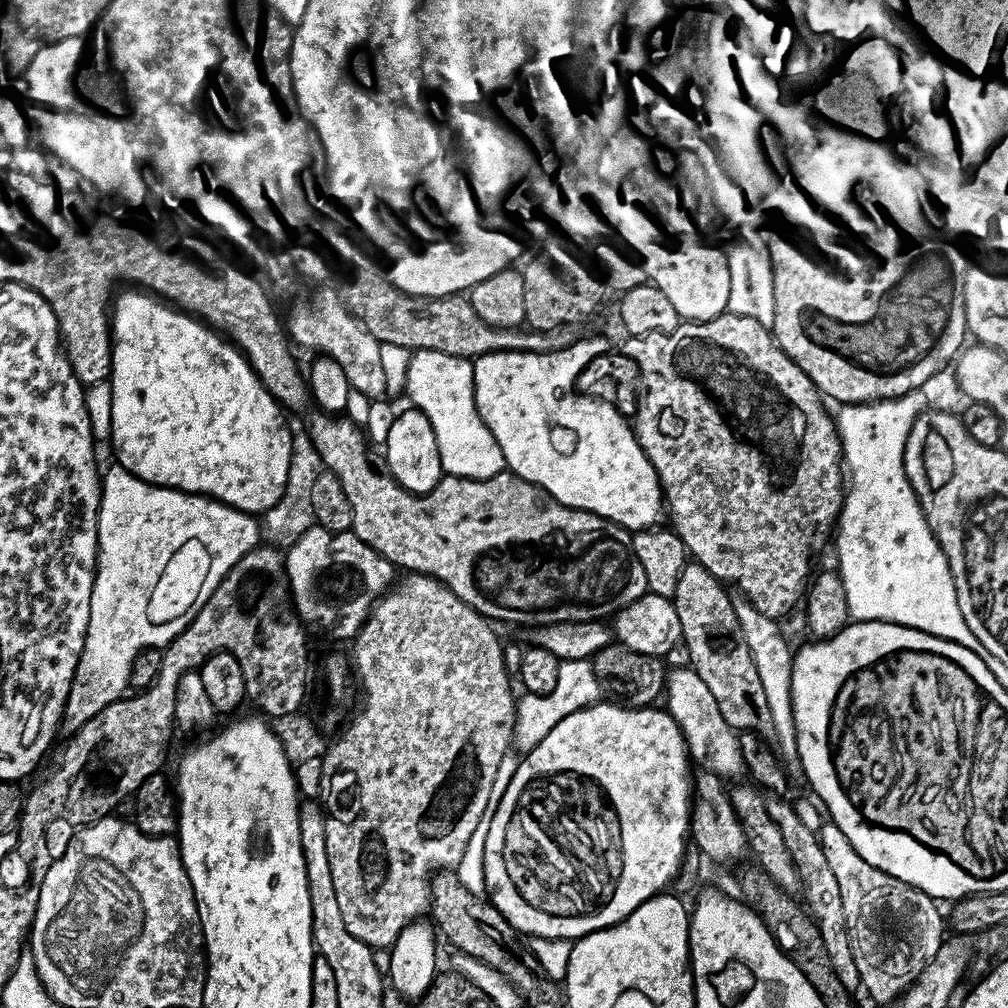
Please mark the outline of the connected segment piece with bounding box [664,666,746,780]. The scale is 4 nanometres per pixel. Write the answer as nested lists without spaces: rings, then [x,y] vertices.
[[[690,666],[671,669],[665,679],[665,700],[666,710],[676,720],[685,737],[689,757],[695,765],[697,762],[699,769],[713,772],[726,780],[736,780],[745,775],[746,768],[742,761],[739,737],[735,729],[722,718],[714,694],[706,686],[706,682],[698,677],[696,671]]]

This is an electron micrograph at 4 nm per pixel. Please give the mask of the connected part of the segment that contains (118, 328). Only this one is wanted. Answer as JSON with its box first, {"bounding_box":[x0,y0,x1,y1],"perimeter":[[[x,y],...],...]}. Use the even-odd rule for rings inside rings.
{"bounding_box":[110,290,293,514],"perimeter":[[[128,290],[114,300],[114,311],[110,316],[110,335],[112,338],[112,448],[116,451],[115,463],[134,474],[147,484],[155,484],[162,488],[174,488],[181,492],[190,492],[197,496],[206,496],[228,504],[240,512],[264,514],[275,509],[284,499],[284,487],[290,470],[291,440],[293,429],[284,425],[280,417],[281,405],[260,384],[260,380],[252,371],[251,364],[244,358],[243,352],[233,346],[223,335],[205,326],[199,319],[153,298],[142,290]]]}

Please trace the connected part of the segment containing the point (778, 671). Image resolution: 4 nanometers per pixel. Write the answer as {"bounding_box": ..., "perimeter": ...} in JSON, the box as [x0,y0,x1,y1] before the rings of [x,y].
{"bounding_box":[735,600,796,758],"perimeter":[[[747,600],[735,601],[738,622],[742,626],[742,638],[746,638],[746,646],[750,646],[750,658],[754,658],[754,667],[758,669],[758,679],[762,682],[762,691],[766,694],[766,702],[770,705],[770,718],[775,735],[780,735],[784,743],[784,752],[790,758],[796,756],[796,723],[792,709],[792,658],[794,648],[788,645],[781,625],[775,620],[766,618],[762,610],[758,610]]]}

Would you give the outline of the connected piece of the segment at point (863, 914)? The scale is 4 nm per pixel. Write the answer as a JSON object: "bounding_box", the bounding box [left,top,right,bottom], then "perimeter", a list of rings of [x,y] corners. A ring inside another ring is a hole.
{"bounding_box":[818,822,946,1004],"perimeter":[[[831,822],[824,824],[818,830],[820,844],[823,846],[826,862],[829,863],[830,870],[833,871],[841,891],[842,910],[845,911],[850,950],[853,951],[861,987],[880,1004],[888,1004],[892,1000],[897,1001],[904,990],[909,988],[917,976],[925,970],[926,964],[937,956],[946,936],[944,933],[944,928],[946,932],[946,920],[943,911],[940,912],[937,901],[925,892],[912,889],[901,880],[894,879],[893,876],[888,876],[885,872],[870,866],[854,851],[849,840],[836,824]]]}

